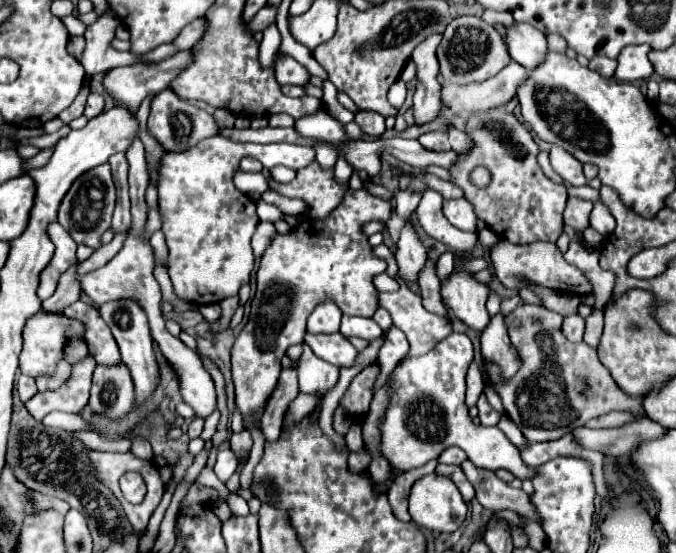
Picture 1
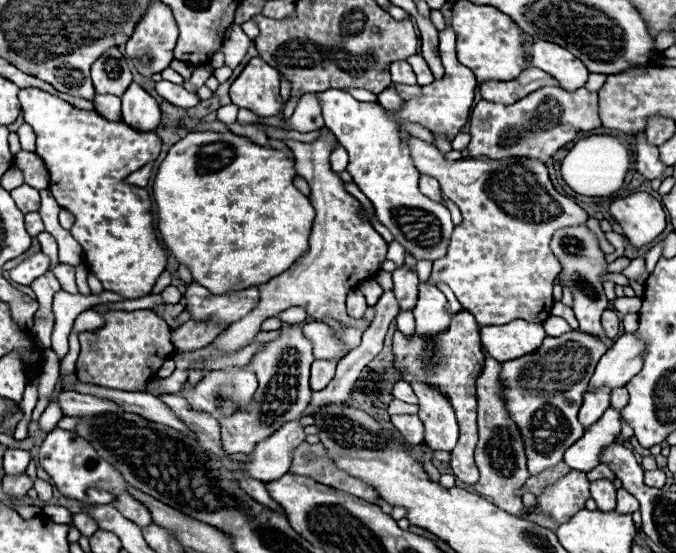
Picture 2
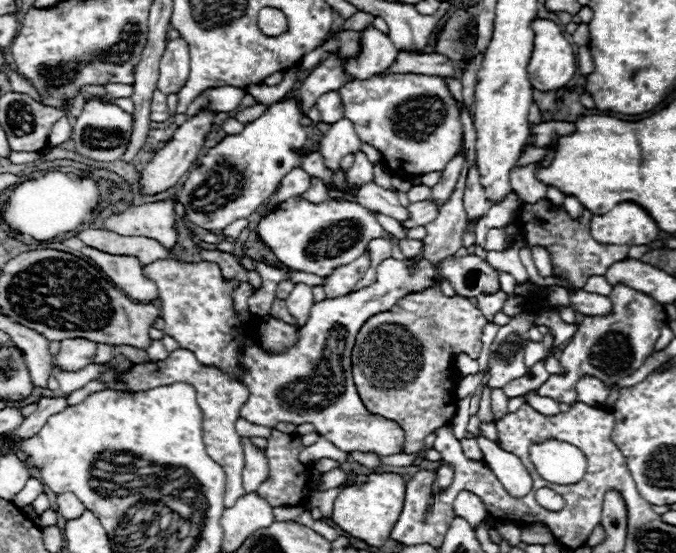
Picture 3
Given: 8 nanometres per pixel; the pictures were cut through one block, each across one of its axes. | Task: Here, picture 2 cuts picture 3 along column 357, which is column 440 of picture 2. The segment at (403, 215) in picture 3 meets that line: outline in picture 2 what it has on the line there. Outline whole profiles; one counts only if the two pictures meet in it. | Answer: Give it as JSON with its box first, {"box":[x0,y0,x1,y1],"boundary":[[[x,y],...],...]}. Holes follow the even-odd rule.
{"box":[418,174,442,202],"boundary":[[[422,174],[422,176],[420,176],[418,186],[420,186],[420,192],[422,192],[422,194],[426,194],[428,198],[432,198],[432,200],[436,200],[436,202],[440,202],[440,200],[442,200],[440,184],[438,184],[434,178],[430,178],[430,176]]]}

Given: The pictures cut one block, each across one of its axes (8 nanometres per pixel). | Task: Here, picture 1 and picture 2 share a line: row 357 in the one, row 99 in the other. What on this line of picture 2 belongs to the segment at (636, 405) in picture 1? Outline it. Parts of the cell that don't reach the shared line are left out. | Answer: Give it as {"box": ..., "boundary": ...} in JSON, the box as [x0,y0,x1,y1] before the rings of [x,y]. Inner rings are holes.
{"box":[468,86,602,162],"boundary":[[[546,86],[508,106],[480,100],[470,116],[472,142],[468,144],[468,152],[470,158],[486,156],[492,160],[500,160],[528,156],[546,162],[556,154],[556,150],[572,142],[578,132],[588,132],[600,126],[602,124],[598,118],[596,92],[588,92],[586,88],[566,92],[556,86]]]}

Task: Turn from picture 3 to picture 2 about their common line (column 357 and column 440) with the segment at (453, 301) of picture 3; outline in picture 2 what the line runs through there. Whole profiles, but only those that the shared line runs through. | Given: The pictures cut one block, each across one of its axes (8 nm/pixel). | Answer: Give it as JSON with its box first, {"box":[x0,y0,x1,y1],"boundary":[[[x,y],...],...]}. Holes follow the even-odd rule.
{"box":[394,310,484,486],"boundary":[[[462,310],[460,314],[452,316],[450,330],[446,330],[444,334],[440,334],[434,340],[424,340],[416,334],[412,334],[408,340],[406,334],[396,330],[394,332],[394,356],[398,360],[398,366],[404,368],[406,382],[412,382],[412,380],[430,382],[430,384],[438,386],[450,398],[456,418],[458,418],[458,426],[460,426],[458,444],[450,452],[452,454],[450,466],[452,466],[452,474],[458,480],[472,486],[472,482],[476,482],[476,478],[478,478],[478,470],[474,464],[474,448],[478,442],[474,382],[480,376],[480,370],[484,366],[484,354],[482,354],[482,344],[480,344],[480,326],[472,318],[472,314]]]}

